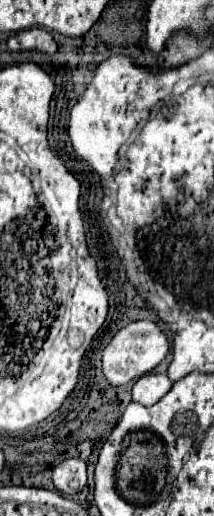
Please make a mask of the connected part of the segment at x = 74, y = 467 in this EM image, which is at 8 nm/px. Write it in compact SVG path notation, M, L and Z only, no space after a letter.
M68 458L52 472L52 482L62 494L76 494L86 486L86 464L80 458Z

